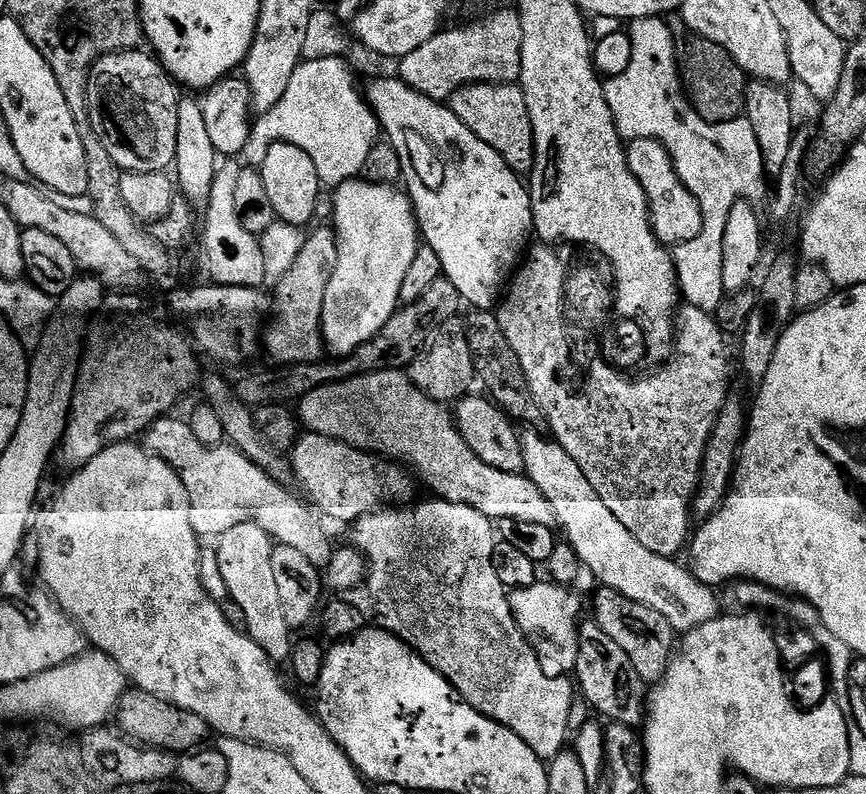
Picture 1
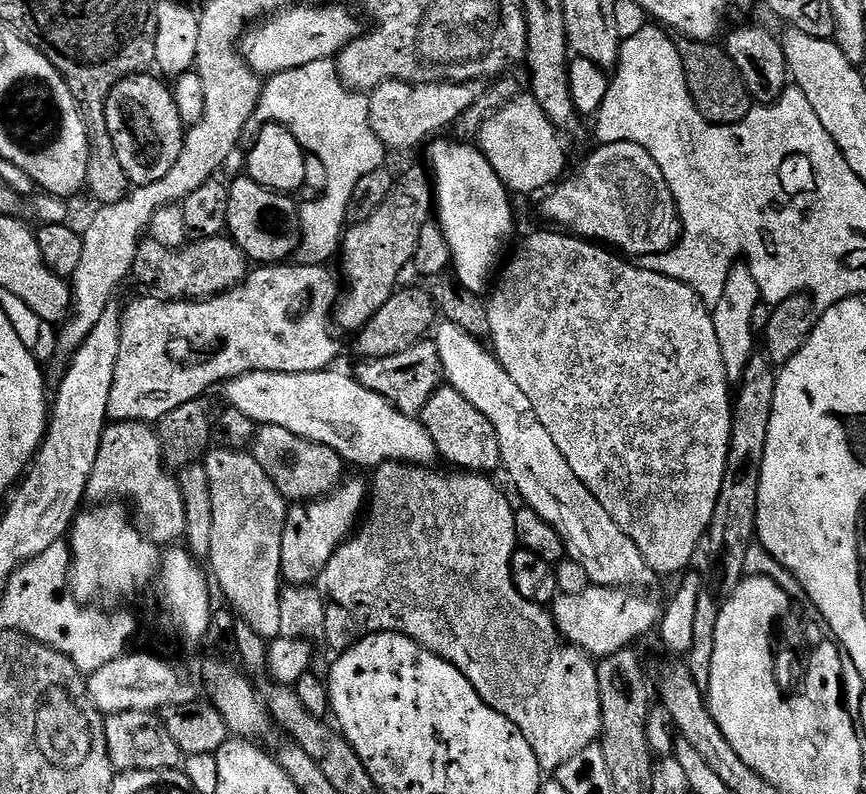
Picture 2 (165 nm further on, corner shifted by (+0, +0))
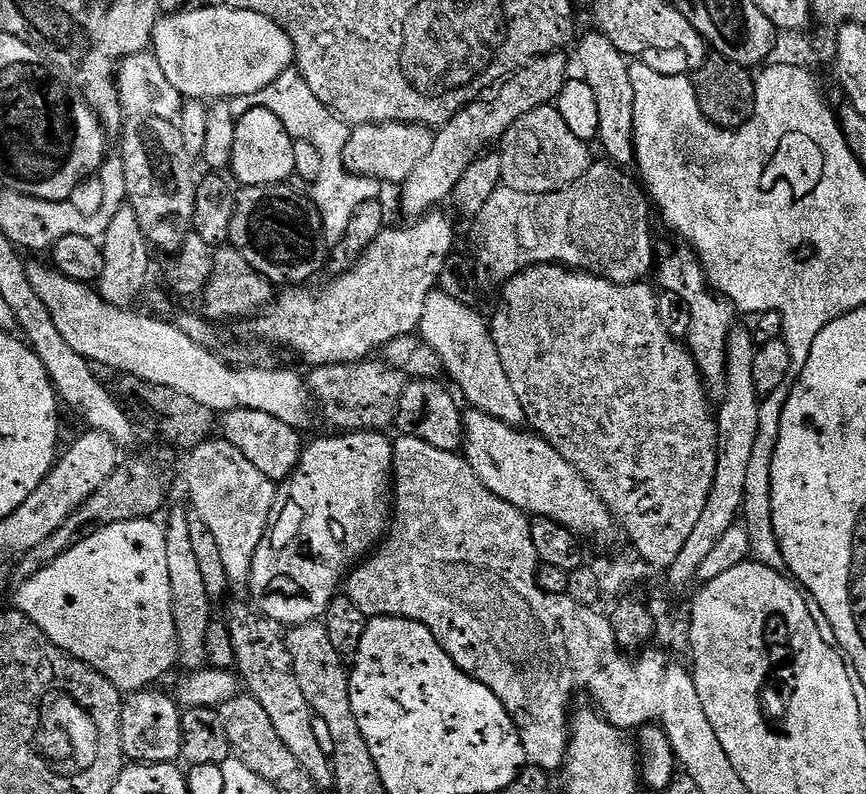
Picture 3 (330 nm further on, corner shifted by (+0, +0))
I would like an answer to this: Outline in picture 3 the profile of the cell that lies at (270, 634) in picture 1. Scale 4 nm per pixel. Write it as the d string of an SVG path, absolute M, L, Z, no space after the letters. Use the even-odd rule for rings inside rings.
M223 438L207 440L202 446L191 449L189 456L192 456L188 460L191 507L195 515L210 526L218 542L229 585L247 585L252 574L254 554L268 529L277 485Z

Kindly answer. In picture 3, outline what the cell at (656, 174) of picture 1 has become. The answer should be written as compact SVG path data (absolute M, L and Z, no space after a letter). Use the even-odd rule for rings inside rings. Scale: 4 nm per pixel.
M594 162L570 186L550 194L526 194L503 186L496 189L486 206L471 221L476 237L472 240L471 259L474 261L474 280L477 285L499 289L508 279L517 276L533 264L563 264L564 267L604 276L615 284L639 284L653 271L652 212L650 197L635 175L627 176L623 167L611 162Z

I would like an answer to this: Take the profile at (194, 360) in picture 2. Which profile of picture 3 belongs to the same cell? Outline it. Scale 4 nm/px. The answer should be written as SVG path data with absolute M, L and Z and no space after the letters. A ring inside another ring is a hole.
M433 210L425 216L415 217L411 222L404 222L401 228L392 228L386 226L378 234L378 238L374 238L374 242L366 250L366 254L362 254L362 258L358 258L358 262L348 272L344 272L341 276L329 279L329 284L325 288L312 289L312 286L288 286L283 289L284 292L275 297L274 303L263 314L257 315L251 321L252 332L260 340L265 340L268 344L281 344L284 348L289 348L296 356L301 356L312 368L321 368L327 364L359 364L367 361L371 352L379 353L390 342L394 342L394 338L402 338L403 336L411 336L419 329L422 322L422 310L426 310L426 298L430 298L430 294L437 291L440 283L440 275L446 266L448 257L453 255L456 244L456 228L452 225L453 217L447 216L444 210Z

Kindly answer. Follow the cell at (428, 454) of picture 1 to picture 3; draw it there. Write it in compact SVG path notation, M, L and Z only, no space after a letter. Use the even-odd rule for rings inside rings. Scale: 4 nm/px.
M51 263L28 264L30 286L42 298L58 334L66 338L74 354L82 354L92 366L112 367L116 374L127 374L158 386L170 386L178 394L187 394L194 402L210 406L210 410L223 414L235 408L262 410L274 414L286 426L304 430L308 424L310 393L303 375L287 372L284 368L252 368L233 366L217 353L198 346L186 338L175 323L155 315L139 316L136 310L116 308L100 296L95 287L80 284L57 272Z

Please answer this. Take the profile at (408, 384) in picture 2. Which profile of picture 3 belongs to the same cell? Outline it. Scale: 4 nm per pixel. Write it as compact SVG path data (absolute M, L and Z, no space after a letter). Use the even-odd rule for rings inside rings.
M377 362L359 364L327 364L321 368L312 368L306 376L306 387L311 399L320 403L324 416L336 430L364 429L370 432L384 432L396 422L398 402L406 377L393 368Z

